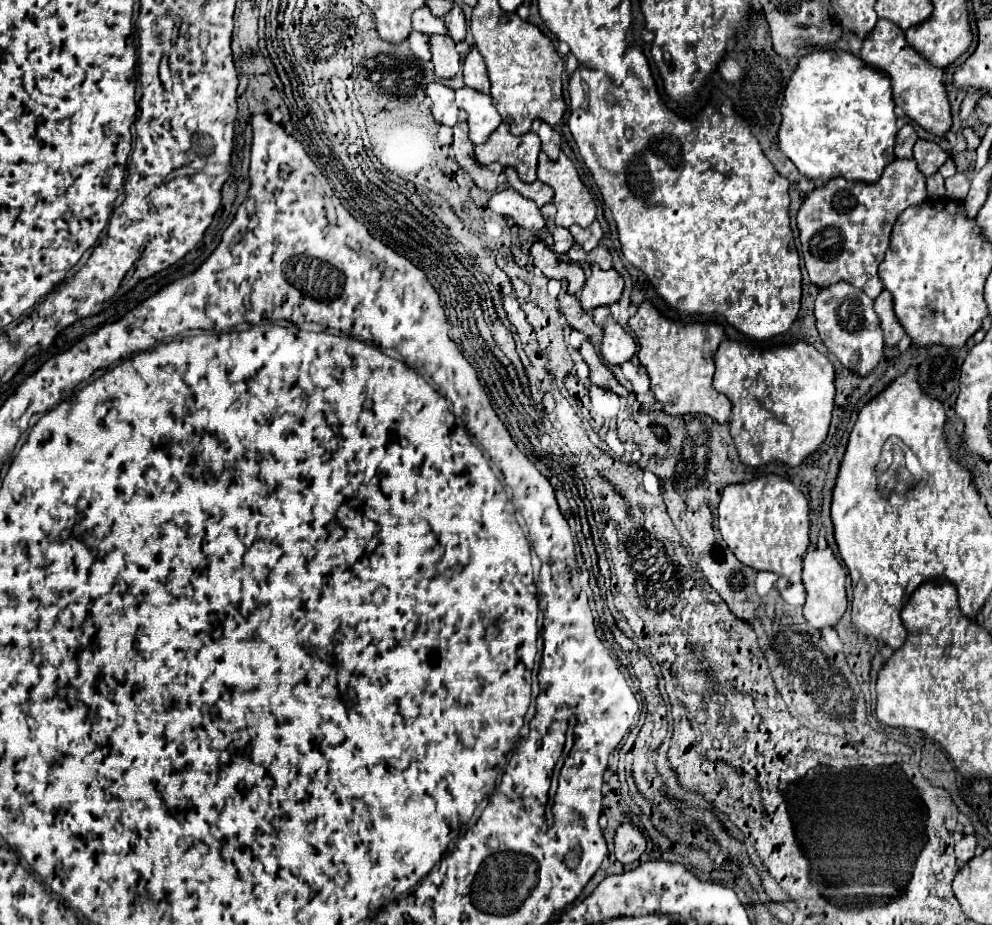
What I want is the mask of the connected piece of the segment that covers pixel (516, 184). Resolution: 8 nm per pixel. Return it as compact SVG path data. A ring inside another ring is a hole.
M508 167L504 173L506 173L506 177L508 177L510 187L512 187L512 189L516 189L520 195L524 195L524 197L532 199L538 207L542 207L542 205L546 205L546 203L550 203L550 201L552 201L554 191L552 191L546 183L542 183L542 181L524 183L524 181L520 181L520 179L518 179L518 173L516 173L516 169L514 169L514 167Z

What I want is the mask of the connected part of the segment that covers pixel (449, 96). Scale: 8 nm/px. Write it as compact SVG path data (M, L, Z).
M430 83L426 95L432 99L432 115L438 123L454 127L456 123L467 121L468 114L458 109L454 103L454 91L442 83Z

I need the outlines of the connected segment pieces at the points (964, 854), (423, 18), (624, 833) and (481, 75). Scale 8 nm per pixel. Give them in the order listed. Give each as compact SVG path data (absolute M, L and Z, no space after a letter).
M964 835L956 843L956 857L958 857L958 861L968 863L974 857L974 849L976 849L976 835Z
M426 5L414 11L414 15L412 15L412 27L416 31L420 31L420 33L426 33L426 35L444 35L446 33L444 21L434 17Z
M622 823L616 829L614 847L616 847L616 859L628 865L628 863L634 863L646 851L646 837L636 825Z
M476 47L470 49L470 53L464 59L464 83L480 93L490 93L490 81L486 75L486 65L482 55Z

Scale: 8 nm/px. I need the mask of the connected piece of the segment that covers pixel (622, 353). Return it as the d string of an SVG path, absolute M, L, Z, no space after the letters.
M596 307L594 309L594 321L604 329L604 339L600 345L602 357L610 365L620 365L636 353L636 341L630 333L626 333L610 315L608 307Z

